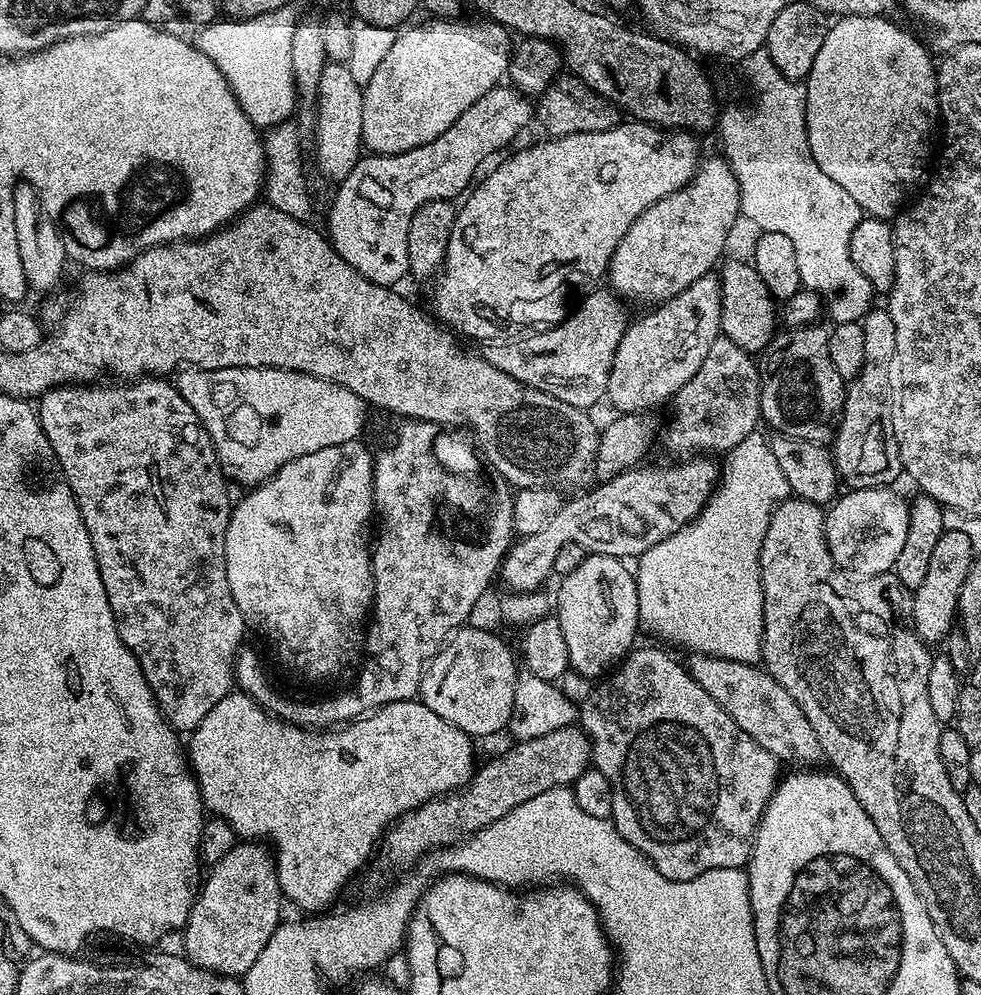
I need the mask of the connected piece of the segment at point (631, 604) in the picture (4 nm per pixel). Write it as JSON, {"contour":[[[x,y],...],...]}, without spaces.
{"contour":[[[596,553],[585,555],[583,562],[579,563],[578,566],[576,566],[574,570],[570,572],[570,574],[561,577],[556,600],[554,596],[554,610],[559,625],[562,626],[562,636],[566,641],[569,667],[580,675],[585,676],[585,678],[591,680],[601,677],[608,670],[606,669],[608,666],[611,665],[610,667],[613,667],[618,661],[622,660],[624,656],[628,654],[628,652],[632,650],[636,642],[634,641],[636,632],[639,633],[640,630],[640,611],[638,610],[638,594],[635,575],[629,567],[628,569],[626,568],[625,564],[627,564],[625,561],[622,561],[619,557],[615,556],[598,555]]]}

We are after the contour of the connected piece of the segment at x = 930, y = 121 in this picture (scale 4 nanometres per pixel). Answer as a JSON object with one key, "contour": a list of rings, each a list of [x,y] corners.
{"contour":[[[846,16],[837,19],[836,24],[833,23],[829,27],[826,38],[822,42],[822,50],[818,50],[818,54],[814,58],[814,66],[806,78],[808,89],[806,94],[806,130],[814,162],[818,162],[818,166],[822,166],[824,173],[829,178],[834,178],[834,182],[838,182],[838,186],[842,186],[842,190],[846,190],[846,194],[850,194],[850,198],[854,198],[854,202],[858,202],[861,213],[887,221],[891,221],[905,207],[905,201],[909,199],[909,197],[907,198],[908,192],[914,191],[913,193],[915,193],[921,187],[922,181],[929,171],[928,159],[931,156],[933,159],[934,156],[932,135],[935,132],[937,135],[938,121],[940,120],[940,93],[936,86],[937,65],[934,60],[932,64],[933,53],[929,51],[926,44],[926,49],[924,49],[924,44],[918,37],[911,36],[906,29],[899,28],[894,21],[895,19],[887,16]]]}

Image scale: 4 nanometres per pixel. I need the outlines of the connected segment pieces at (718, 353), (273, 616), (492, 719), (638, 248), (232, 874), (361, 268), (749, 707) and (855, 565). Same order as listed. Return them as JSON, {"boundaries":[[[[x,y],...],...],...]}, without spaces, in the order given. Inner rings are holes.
{"boundaries":[[[[720,334],[702,360],[702,366],[692,380],[686,382],[670,400],[672,421],[664,440],[672,452],[680,454],[727,454],[742,438],[757,431],[761,423],[760,381],[761,369],[747,352],[730,338]],[[697,404],[697,408],[696,408]],[[696,412],[700,416],[696,416]]],[[[359,439],[350,442],[342,442],[338,446],[326,446],[323,450],[314,450],[314,454],[302,454],[302,458],[294,458],[290,462],[286,462],[286,466],[282,466],[282,470],[278,470],[270,479],[265,480],[263,484],[257,484],[245,494],[241,500],[235,501],[232,517],[228,523],[226,530],[226,582],[230,582],[230,594],[234,594],[234,602],[238,602],[238,610],[242,610],[244,615],[244,623],[249,629],[252,628],[260,636],[268,639],[270,647],[276,651],[276,656],[293,672],[296,676],[301,676],[308,684],[332,684],[335,680],[340,680],[343,676],[351,677],[357,671],[358,665],[362,660],[362,649],[366,639],[366,624],[369,619],[372,599],[374,598],[374,574],[372,573],[372,549],[374,547],[374,505],[372,503],[372,462],[374,459],[373,449],[368,449],[366,445],[360,444]]],[[[464,626],[453,632],[444,647],[436,653],[436,657],[428,663],[420,680],[418,696],[423,704],[434,710],[434,714],[438,714],[438,718],[450,722],[450,726],[458,726],[458,730],[462,730],[467,736],[479,738],[492,736],[495,732],[503,733],[512,713],[518,660],[514,652],[512,657],[511,650],[494,633],[487,632],[484,628],[468,627]]],[[[719,163],[712,164],[709,168],[701,167],[692,181],[676,192],[676,200],[672,200],[676,216],[668,216],[668,200],[662,198],[646,209],[634,222],[634,226],[630,226],[630,230],[626,230],[622,242],[618,242],[618,250],[614,250],[606,273],[607,283],[612,283],[609,284],[611,291],[617,296],[628,302],[645,300],[648,306],[657,306],[681,294],[692,282],[698,281],[698,278],[711,273],[717,267],[718,261],[725,255],[727,231],[735,221],[732,204],[740,204],[740,192],[732,179],[731,168],[727,163]],[[684,204],[692,208],[692,216],[684,216],[684,220],[680,220],[680,208],[684,208]]],[[[237,842],[203,877],[182,929],[183,955],[207,972],[243,978],[282,923],[280,904],[282,893],[273,853],[260,842]]],[[[497,86],[486,90],[486,94],[482,94],[482,98],[478,98],[478,102],[474,102],[474,106],[470,106],[470,110],[462,110],[462,114],[452,123],[450,130],[446,130],[442,134],[438,134],[438,138],[434,138],[434,142],[426,142],[426,146],[418,146],[414,150],[406,150],[402,154],[390,154],[389,156],[377,156],[375,154],[361,155],[360,161],[354,166],[354,170],[350,170],[350,174],[346,174],[346,178],[339,181],[336,197],[332,200],[332,206],[328,210],[328,228],[326,227],[326,235],[332,242],[332,249],[335,250],[346,263],[354,266],[354,270],[358,270],[358,274],[362,274],[362,278],[366,278],[375,284],[381,284],[384,288],[392,288],[396,286],[403,276],[409,275],[408,271],[408,251],[406,250],[406,242],[410,234],[410,222],[414,218],[414,214],[426,202],[434,202],[435,200],[451,200],[455,201],[461,194],[469,191],[470,185],[473,183],[472,175],[480,168],[480,163],[487,156],[495,154],[499,148],[504,148],[516,135],[520,132],[520,124],[524,124],[534,116],[534,104],[531,99],[526,98],[525,93],[518,91],[517,88],[511,86]]],[[[703,654],[689,655],[686,667],[689,674],[738,722],[738,726],[758,746],[762,746],[772,756],[781,761],[793,760],[796,766],[816,766],[824,760],[824,751],[818,742],[818,734],[814,734],[814,726],[802,714],[802,706],[790,698],[790,694],[763,667],[754,664],[743,664],[717,656]]],[[[888,486],[848,490],[827,509],[824,537],[837,566],[863,576],[877,576],[895,569],[910,526],[910,504],[892,491],[896,490]]]]}

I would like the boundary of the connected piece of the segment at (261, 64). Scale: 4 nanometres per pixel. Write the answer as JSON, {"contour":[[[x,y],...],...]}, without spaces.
{"contour":[[[288,8],[270,10],[269,13],[258,14],[257,17],[244,19],[220,18],[199,29],[198,38],[194,43],[197,48],[216,66],[222,70],[222,78],[230,86],[234,98],[242,106],[242,110],[257,130],[274,128],[278,124],[285,123],[292,112],[292,96],[294,97],[294,81],[292,78],[292,63],[290,62],[290,50],[288,38],[290,35],[290,23],[288,24]]]}

